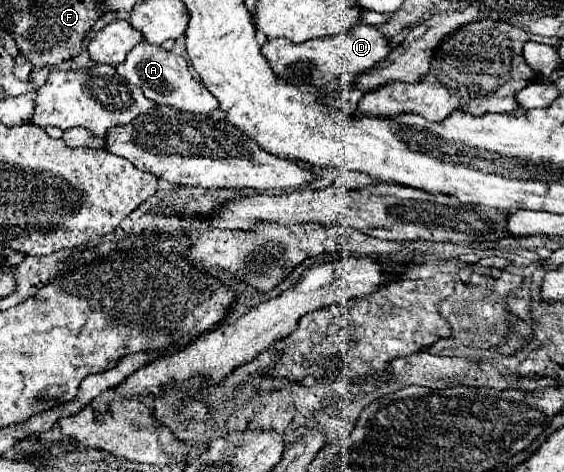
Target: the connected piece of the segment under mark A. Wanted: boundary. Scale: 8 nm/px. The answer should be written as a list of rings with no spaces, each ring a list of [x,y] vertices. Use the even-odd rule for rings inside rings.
[[[142,41],[140,45],[136,45],[126,59],[116,67],[118,75],[124,77],[128,83],[138,85],[144,95],[152,101],[156,101],[158,105],[170,105],[178,111],[186,111],[186,113],[196,113],[196,115],[206,115],[210,117],[216,109],[218,109],[218,101],[216,97],[200,83],[192,77],[192,73],[188,71],[188,63],[184,57],[178,57],[170,51],[164,51],[162,47],[150,45],[148,41]]]

